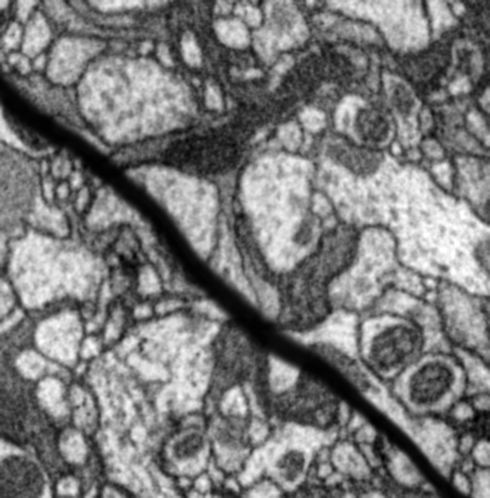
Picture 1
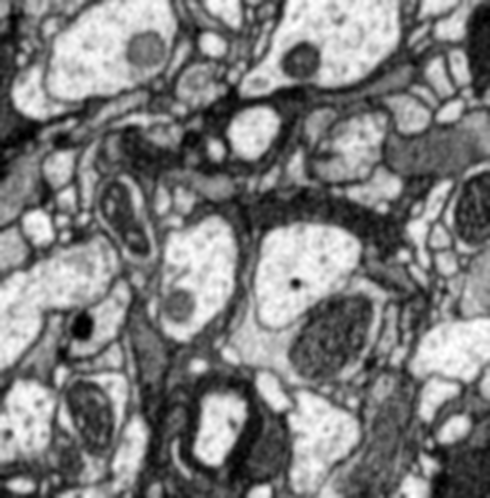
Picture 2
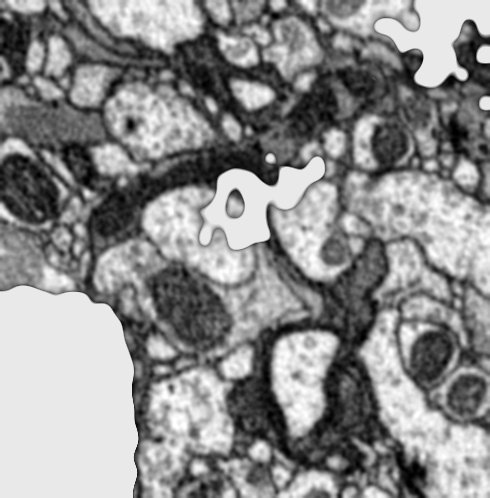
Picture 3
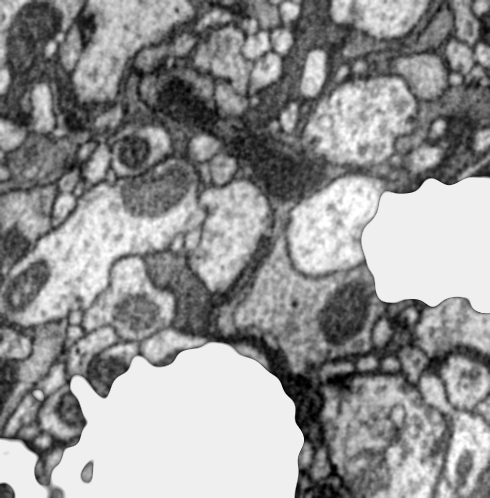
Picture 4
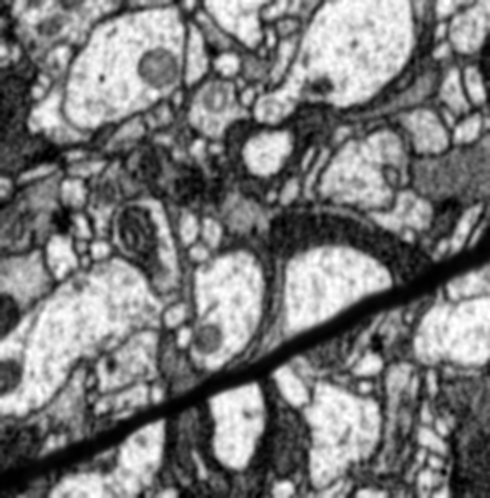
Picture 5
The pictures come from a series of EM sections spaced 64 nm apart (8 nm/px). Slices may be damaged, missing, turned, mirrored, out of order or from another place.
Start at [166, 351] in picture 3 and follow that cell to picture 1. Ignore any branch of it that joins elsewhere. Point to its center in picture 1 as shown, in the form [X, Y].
[149, 286]

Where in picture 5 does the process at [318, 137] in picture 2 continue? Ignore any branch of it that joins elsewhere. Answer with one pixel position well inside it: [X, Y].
[344, 130]

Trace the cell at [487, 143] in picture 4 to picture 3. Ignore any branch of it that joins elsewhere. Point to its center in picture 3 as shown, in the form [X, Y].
[57, 164]

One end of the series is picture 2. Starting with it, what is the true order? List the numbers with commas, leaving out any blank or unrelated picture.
2, 5, 3, 1, 4

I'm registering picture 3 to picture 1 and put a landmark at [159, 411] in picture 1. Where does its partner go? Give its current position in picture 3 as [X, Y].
[184, 459]

